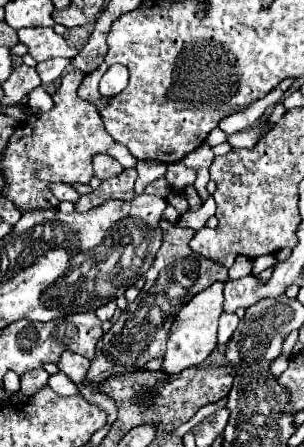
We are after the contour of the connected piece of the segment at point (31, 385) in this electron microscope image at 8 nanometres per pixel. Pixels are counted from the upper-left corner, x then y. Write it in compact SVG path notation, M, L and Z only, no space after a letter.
M45 370L29 372L27 376L21 378L21 394L35 396L39 390L43 390L47 386L47 380L49 380L49 374Z

